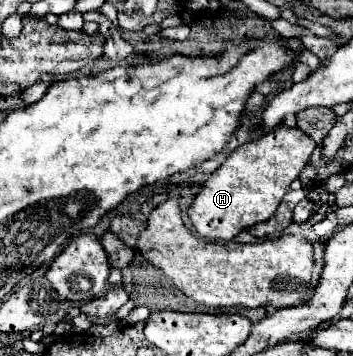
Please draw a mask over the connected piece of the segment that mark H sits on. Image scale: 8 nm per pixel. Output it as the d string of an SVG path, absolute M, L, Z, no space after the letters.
M278 126L270 134L236 148L226 162L208 176L188 210L198 234L208 240L232 240L238 232L268 220L276 212L292 180L304 170L314 148L316 142L308 134L300 128L286 126Z

